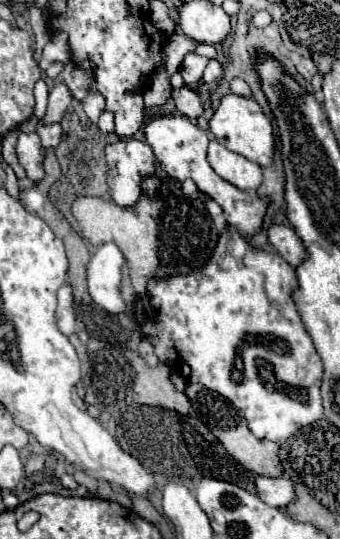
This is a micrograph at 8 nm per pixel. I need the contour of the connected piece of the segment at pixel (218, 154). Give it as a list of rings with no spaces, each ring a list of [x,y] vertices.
[[[213,139],[209,143],[207,161],[219,177],[223,177],[225,181],[233,183],[239,189],[255,191],[263,181],[263,173],[257,163],[249,161],[247,157],[243,157],[239,153],[229,151],[217,139]]]

